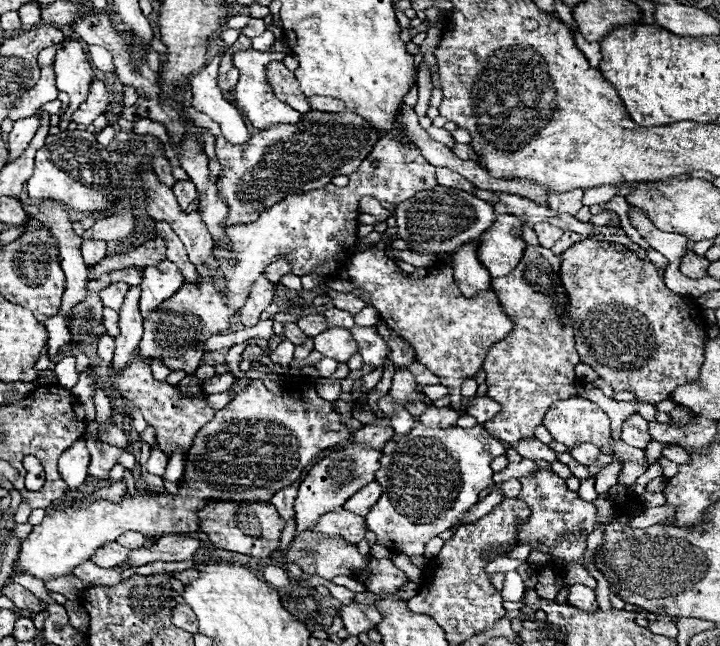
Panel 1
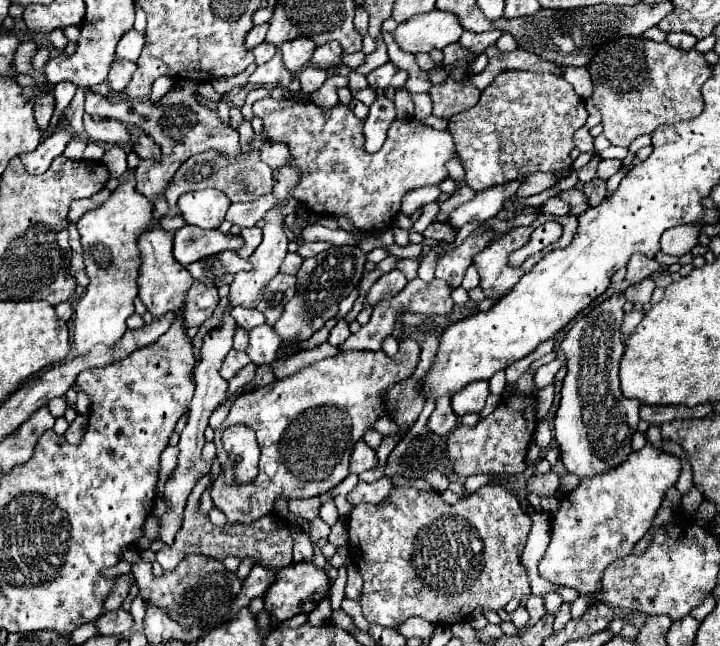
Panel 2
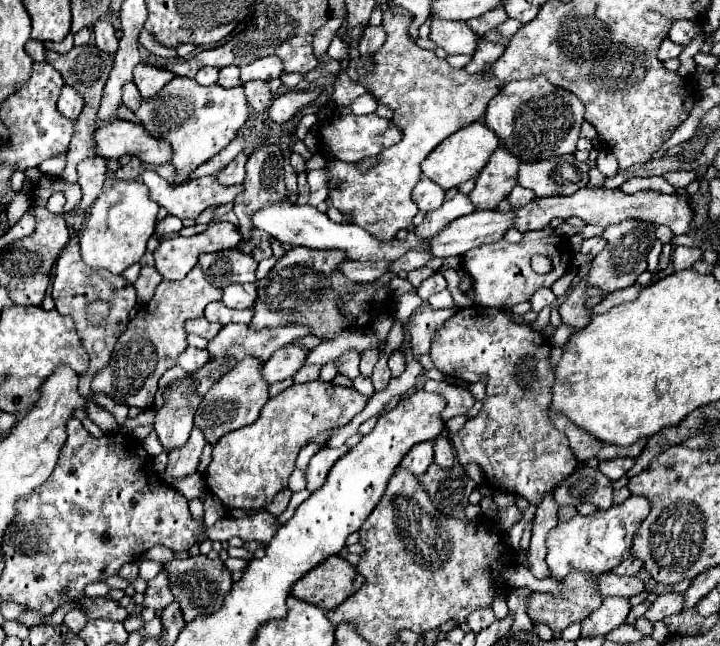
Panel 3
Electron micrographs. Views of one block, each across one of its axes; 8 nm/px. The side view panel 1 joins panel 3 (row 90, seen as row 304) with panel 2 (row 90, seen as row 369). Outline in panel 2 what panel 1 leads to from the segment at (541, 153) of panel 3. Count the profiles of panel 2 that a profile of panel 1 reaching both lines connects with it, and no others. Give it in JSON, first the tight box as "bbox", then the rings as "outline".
{"bbox":[450,70,586,190],"outline":[[[506,70],[482,92],[478,104],[450,118],[450,134],[456,142],[456,152],[466,170],[466,184],[474,190],[486,190],[496,184],[506,184],[526,178],[534,172],[552,172],[572,164],[570,152],[574,150],[572,136],[586,122],[584,100],[574,92],[562,76],[550,72],[520,72]]]}

